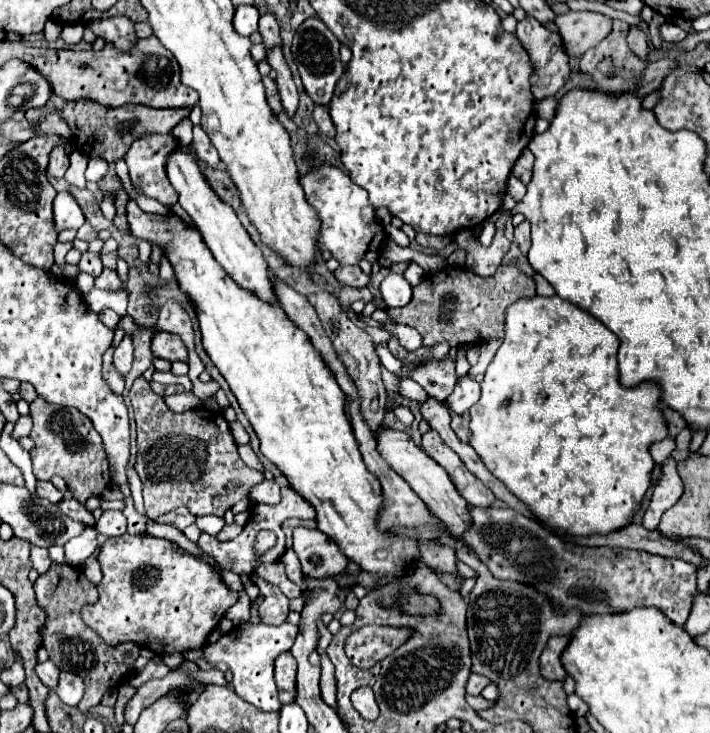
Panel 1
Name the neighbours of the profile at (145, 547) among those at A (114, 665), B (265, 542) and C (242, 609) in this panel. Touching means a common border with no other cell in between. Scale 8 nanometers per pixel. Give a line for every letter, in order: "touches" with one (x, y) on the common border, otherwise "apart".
A: touches (96, 631)
B: apart
C: touches (232, 605)

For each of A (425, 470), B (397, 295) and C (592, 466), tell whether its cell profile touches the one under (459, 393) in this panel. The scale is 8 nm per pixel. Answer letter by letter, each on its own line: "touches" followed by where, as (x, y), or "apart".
A: apart
B: apart
C: touches (478, 399)

